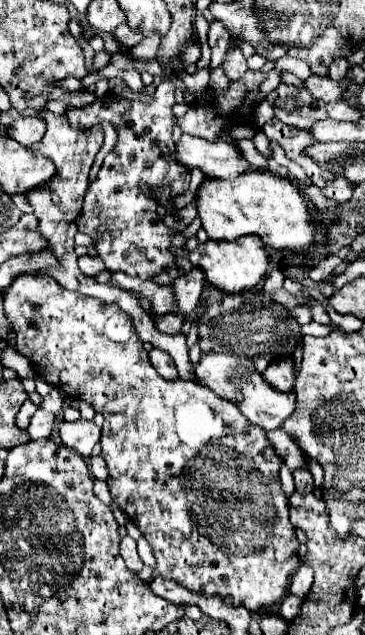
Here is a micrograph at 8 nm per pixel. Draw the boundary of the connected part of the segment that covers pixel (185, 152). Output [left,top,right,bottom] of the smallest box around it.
[172,133,258,177]

